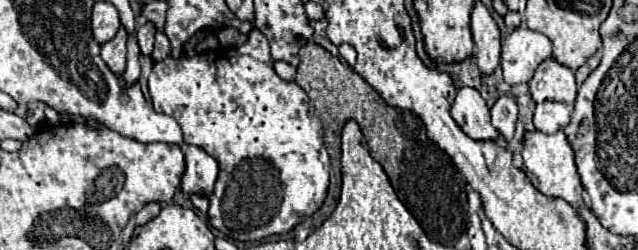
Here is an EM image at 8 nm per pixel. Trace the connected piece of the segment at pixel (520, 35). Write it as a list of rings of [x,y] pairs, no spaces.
[[[517,28],[503,40],[501,68],[505,82],[529,82],[535,68],[551,56],[551,40],[535,30]]]

